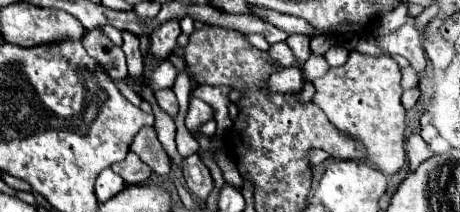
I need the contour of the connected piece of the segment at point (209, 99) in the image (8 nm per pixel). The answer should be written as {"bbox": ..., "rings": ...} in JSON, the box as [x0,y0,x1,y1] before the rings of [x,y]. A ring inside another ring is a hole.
{"bbox":[192,85,232,135],"rings":[[[196,85],[192,87],[192,95],[206,101],[214,109],[214,119],[216,119],[216,133],[226,135],[232,127],[232,119],[228,115],[228,89],[226,87],[210,87],[210,85]]]}

